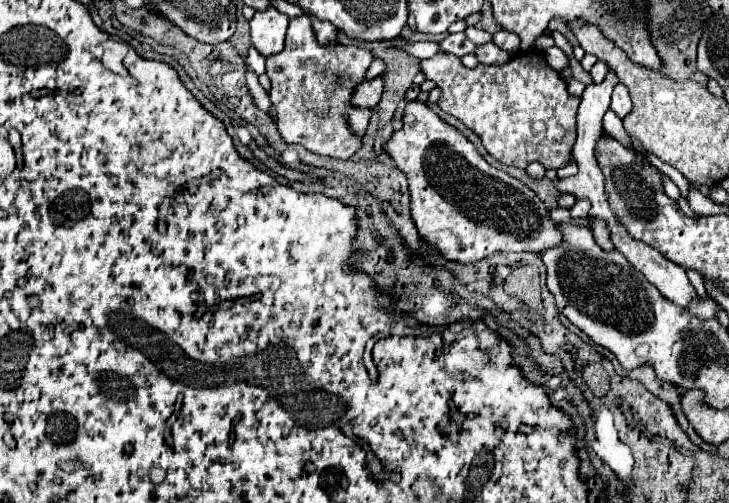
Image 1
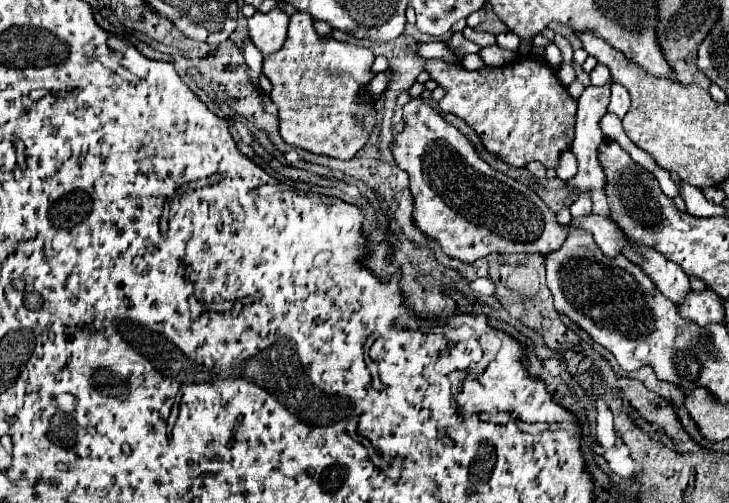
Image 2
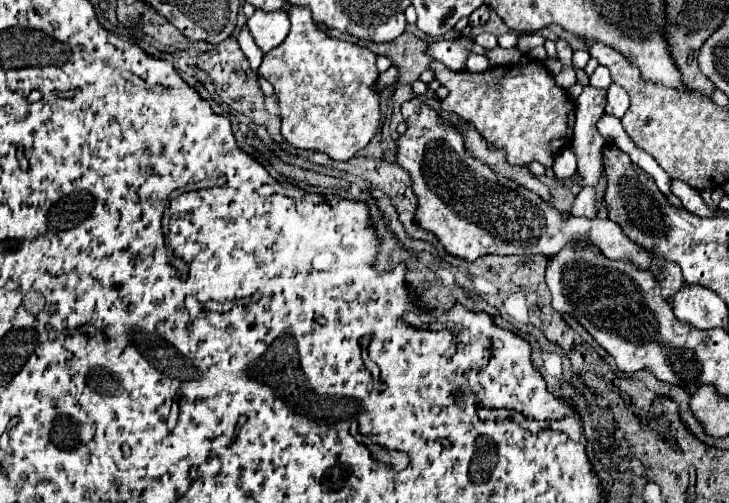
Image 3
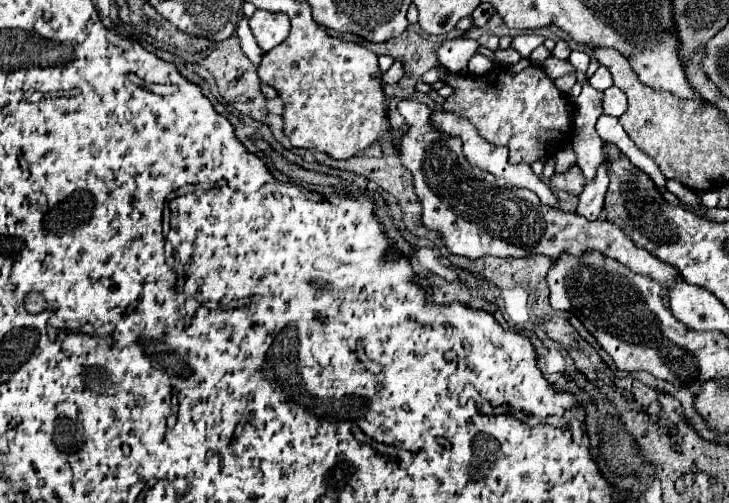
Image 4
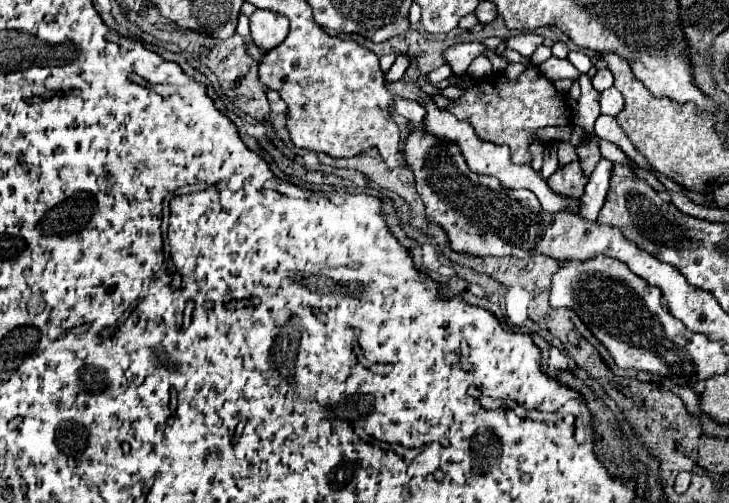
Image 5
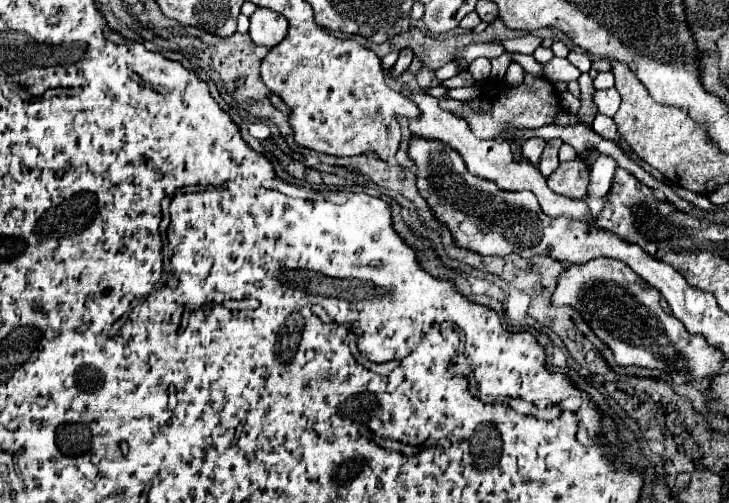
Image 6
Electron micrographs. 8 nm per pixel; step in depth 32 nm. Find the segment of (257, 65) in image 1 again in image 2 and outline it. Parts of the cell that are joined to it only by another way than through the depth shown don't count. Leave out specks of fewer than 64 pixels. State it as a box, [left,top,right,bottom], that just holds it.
[244,40,264,76]

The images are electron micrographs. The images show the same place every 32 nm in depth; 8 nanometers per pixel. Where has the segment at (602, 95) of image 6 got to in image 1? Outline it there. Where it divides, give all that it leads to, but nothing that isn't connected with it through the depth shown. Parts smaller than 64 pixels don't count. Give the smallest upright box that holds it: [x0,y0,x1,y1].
[610,84,632,118]

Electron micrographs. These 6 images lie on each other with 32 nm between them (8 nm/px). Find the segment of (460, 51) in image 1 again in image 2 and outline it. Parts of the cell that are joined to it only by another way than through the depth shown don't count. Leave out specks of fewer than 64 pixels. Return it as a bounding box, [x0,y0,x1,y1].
[446,32,480,56]

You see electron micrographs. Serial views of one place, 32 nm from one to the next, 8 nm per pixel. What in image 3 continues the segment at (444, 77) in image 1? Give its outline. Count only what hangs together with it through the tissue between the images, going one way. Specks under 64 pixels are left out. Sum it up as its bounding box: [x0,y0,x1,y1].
[430,60,574,168]

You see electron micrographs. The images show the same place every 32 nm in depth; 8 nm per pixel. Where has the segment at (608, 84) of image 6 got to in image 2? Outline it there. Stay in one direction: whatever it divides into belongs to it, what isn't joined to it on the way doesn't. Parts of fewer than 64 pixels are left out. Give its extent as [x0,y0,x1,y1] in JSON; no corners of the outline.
[590,64,610,86]

